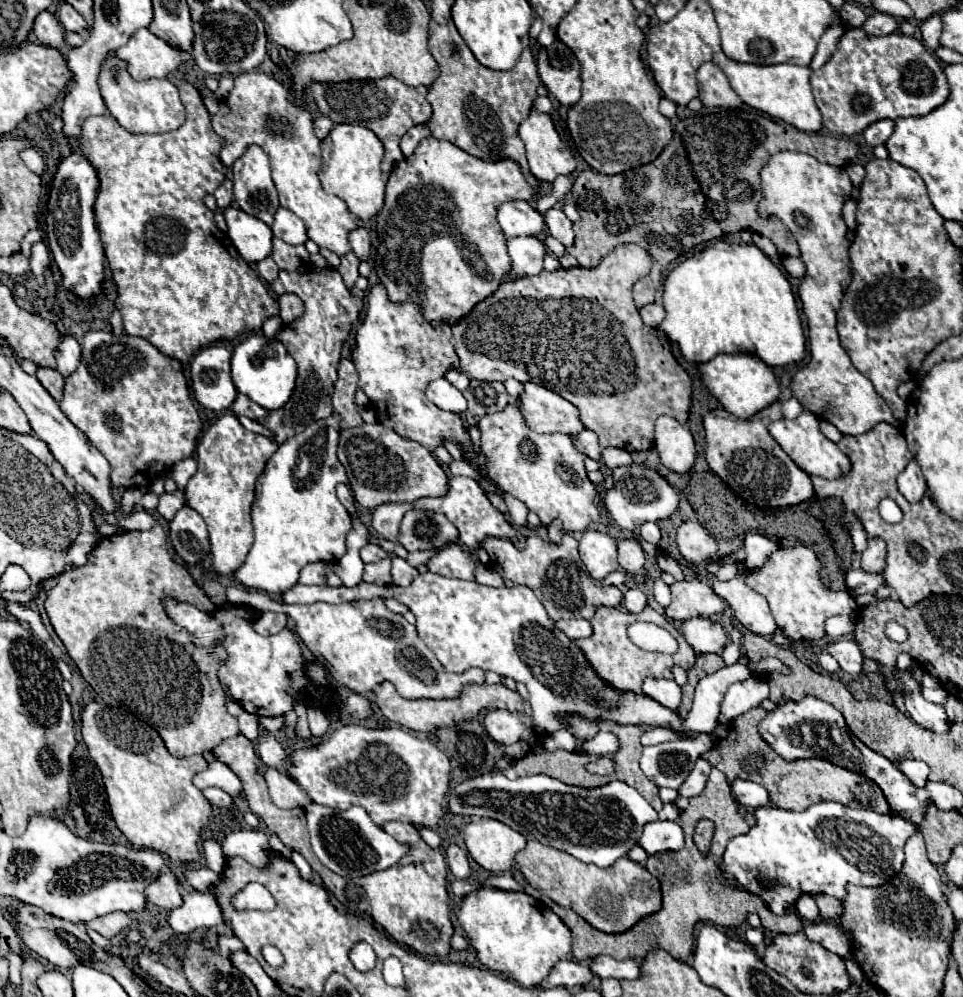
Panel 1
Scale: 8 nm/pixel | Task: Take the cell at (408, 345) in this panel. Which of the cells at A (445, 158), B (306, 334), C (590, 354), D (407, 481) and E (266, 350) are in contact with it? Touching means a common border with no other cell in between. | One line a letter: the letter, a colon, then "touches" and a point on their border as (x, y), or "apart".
A: touches (415, 304)
B: touches (360, 318)
C: touches (454, 346)
D: touches (406, 436)
E: apart

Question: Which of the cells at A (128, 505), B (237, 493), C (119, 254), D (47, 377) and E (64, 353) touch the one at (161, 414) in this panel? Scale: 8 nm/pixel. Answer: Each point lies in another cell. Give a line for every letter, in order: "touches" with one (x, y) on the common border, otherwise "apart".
A: touches (133, 487)
B: touches (197, 443)
C: touches (154, 345)
D: touches (62, 390)
E: touches (79, 361)

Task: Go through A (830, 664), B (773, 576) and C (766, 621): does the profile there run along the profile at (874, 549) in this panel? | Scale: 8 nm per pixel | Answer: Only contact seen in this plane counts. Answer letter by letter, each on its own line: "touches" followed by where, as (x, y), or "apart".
A: apart
B: apart
C: apart

